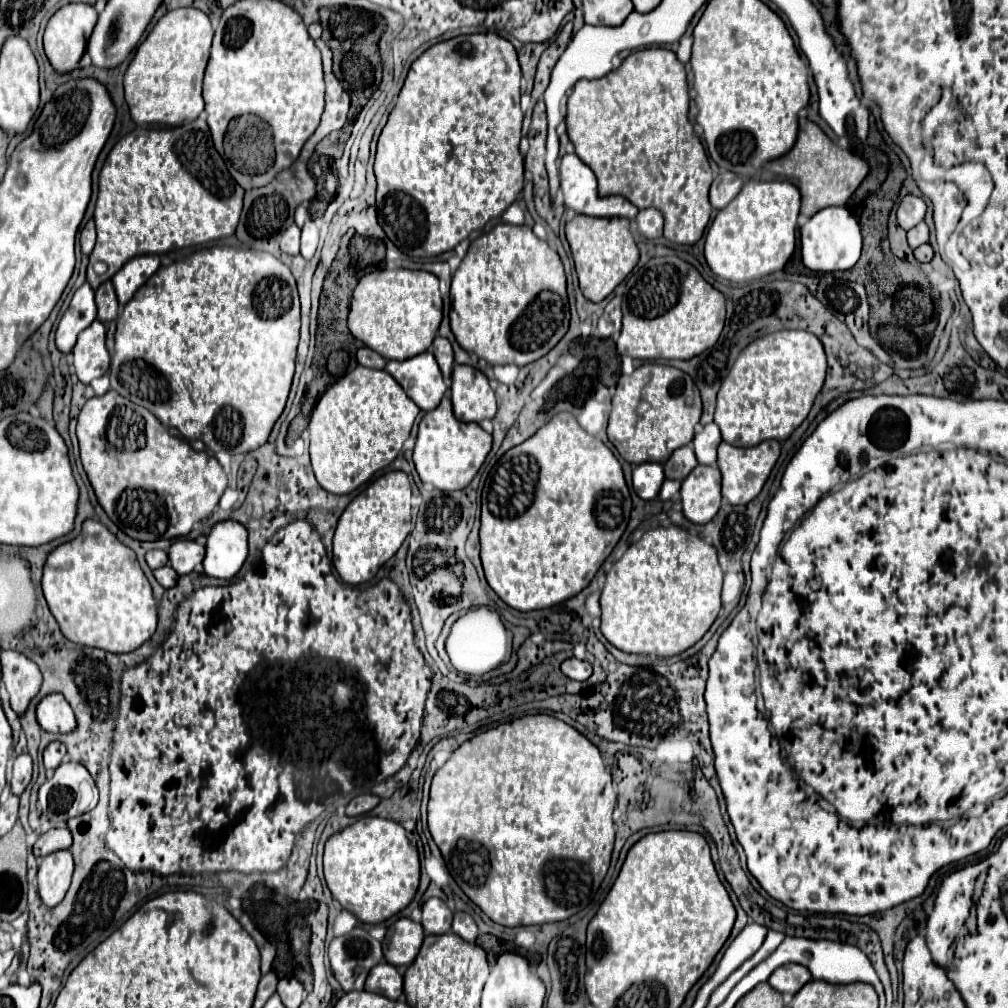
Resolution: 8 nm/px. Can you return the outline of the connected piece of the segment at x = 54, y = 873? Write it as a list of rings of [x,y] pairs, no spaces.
[[[70,850],[52,852],[42,860],[38,870],[38,886],[40,886],[38,892],[48,908],[56,906],[64,898],[72,880],[72,872],[74,860]]]

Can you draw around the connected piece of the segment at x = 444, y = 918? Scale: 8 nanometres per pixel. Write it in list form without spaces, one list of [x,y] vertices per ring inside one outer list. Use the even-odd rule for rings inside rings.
[[[430,898],[422,906],[422,926],[426,934],[446,934],[452,924],[452,910],[440,898]]]

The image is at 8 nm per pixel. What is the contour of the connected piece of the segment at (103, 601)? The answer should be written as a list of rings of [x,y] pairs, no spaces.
[[[86,518],[78,538],[48,554],[42,590],[62,634],[78,644],[124,654],[136,650],[156,630],[156,600],[136,554],[100,520]]]

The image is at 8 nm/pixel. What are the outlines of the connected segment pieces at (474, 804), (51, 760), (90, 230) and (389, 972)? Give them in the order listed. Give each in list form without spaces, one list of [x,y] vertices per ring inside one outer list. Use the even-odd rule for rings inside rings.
[[[532,714],[532,716],[516,718],[512,722],[504,722],[482,734],[476,734],[474,738],[466,740],[460,748],[452,752],[448,762],[432,778],[430,800],[428,800],[428,830],[436,846],[440,848],[448,872],[452,874],[456,884],[476,906],[480,906],[480,910],[490,920],[502,926],[534,926],[534,924],[542,926],[548,922],[560,922],[574,916],[576,912],[580,912],[584,906],[590,904],[596,890],[600,888],[608,872],[610,854],[614,846],[614,824],[612,824],[614,804],[616,804],[616,792],[612,786],[612,778],[604,768],[600,750],[566,722],[548,714]]]
[[[58,740],[50,742],[44,750],[44,766],[46,770],[54,770],[62,760],[66,758],[66,746],[60,744]]]
[[[90,218],[86,222],[86,226],[80,230],[80,246],[82,246],[82,252],[84,254],[90,254],[92,248],[94,248],[94,242],[96,242],[96,230],[94,230],[94,220]]]
[[[380,962],[372,972],[368,974],[366,980],[366,990],[386,996],[386,998],[400,998],[402,996],[402,976],[396,970],[396,966],[388,962]]]

